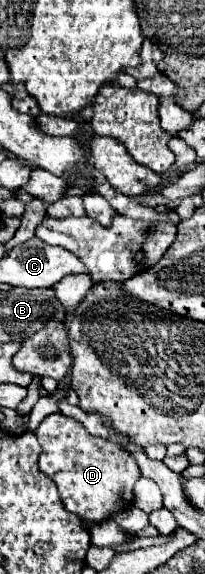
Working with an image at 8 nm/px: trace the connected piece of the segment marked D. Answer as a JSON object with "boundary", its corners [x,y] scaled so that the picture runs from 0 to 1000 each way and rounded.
{"boundary":[[[288,718],[229,725],[190,739],[180,767],[200,774],[190,815],[278,843],[288,868],[337,892],[473,913],[639,882],[649,843],[668,833],[688,833],[678,812],[659,812],[639,791],[600,787],[541,770],[444,763],[444,756],[424,756],[385,735]]]}

